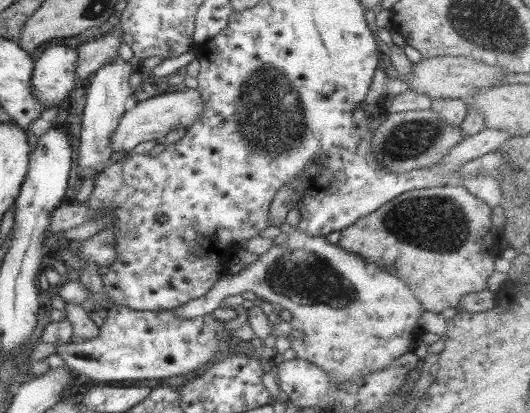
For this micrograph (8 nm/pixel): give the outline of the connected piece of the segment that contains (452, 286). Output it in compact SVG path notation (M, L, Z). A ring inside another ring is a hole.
M460 185L415 189L397 195L369 215L358 217L355 223L340 231L336 245L343 251L359 255L362 260L383 267L383 271L397 279L403 279L425 312L440 313L453 307L458 313L464 313L463 307L459 307L459 298L487 289L487 278L495 270L494 258L500 250L499 232L491 224L490 215L490 207Z

